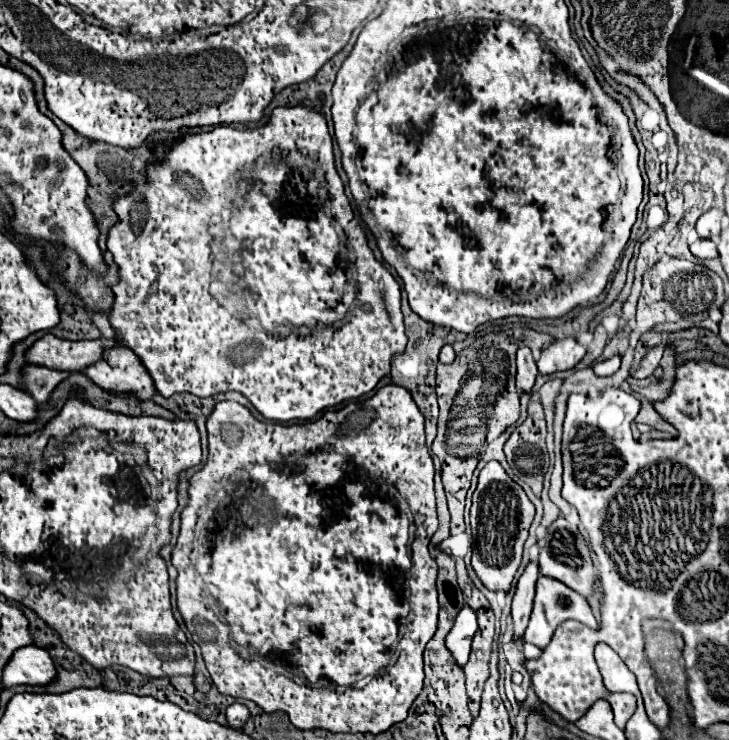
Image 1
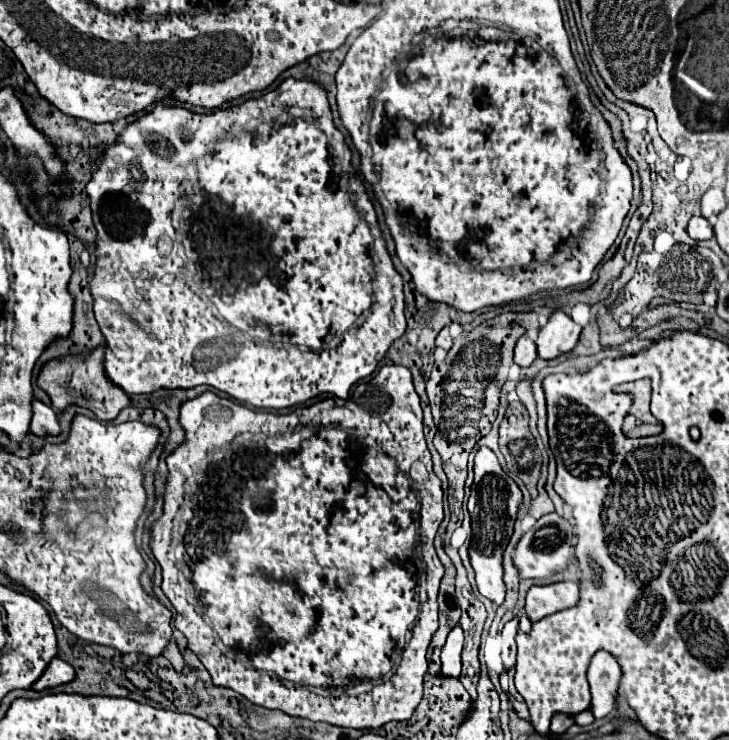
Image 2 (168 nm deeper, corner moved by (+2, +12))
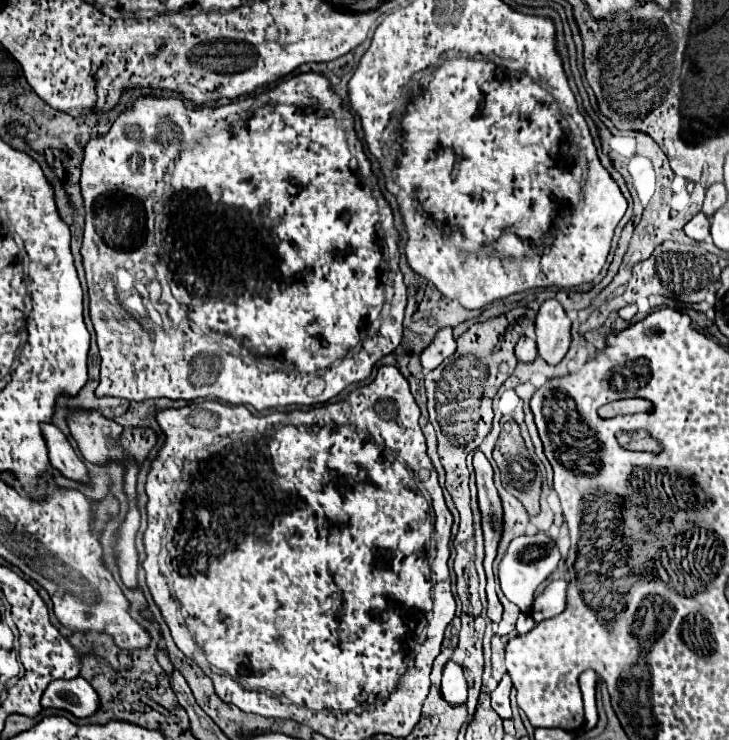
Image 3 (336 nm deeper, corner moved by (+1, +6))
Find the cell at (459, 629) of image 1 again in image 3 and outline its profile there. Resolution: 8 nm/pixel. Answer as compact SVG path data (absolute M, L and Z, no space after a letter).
M449 660L443 668L443 680L441 680L441 692L443 698L449 704L461 704L467 700L467 682L463 676L463 670L457 662Z

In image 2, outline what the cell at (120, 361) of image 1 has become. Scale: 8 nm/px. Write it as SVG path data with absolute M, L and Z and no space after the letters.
M104 346L96 348L88 356L68 356L64 360L52 360L42 368L38 384L42 390L48 392L54 408L64 412L68 406L82 406L92 410L98 420L114 420L120 414L120 410L130 404L126 392L122 392L122 388L116 388L114 384L110 384L110 380L106 380L102 358Z

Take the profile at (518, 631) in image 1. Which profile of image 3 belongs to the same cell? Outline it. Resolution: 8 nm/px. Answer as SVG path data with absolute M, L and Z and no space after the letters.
M505 672L499 686L491 692L491 706L495 712L501 714L501 718L511 718L511 706L509 706L509 692L511 692L511 676Z

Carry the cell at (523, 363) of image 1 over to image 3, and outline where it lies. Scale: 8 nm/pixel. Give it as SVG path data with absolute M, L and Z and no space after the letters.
M521 336L517 346L515 346L515 356L521 360L521 362L533 362L539 354L537 354L537 344L533 338L527 338L527 336Z

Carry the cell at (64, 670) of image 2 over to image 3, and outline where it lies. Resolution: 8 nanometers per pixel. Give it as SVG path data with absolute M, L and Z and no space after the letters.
M81 676L71 680L53 680L41 696L41 704L69 710L77 718L91 716L97 710L99 698L91 684L87 684Z

